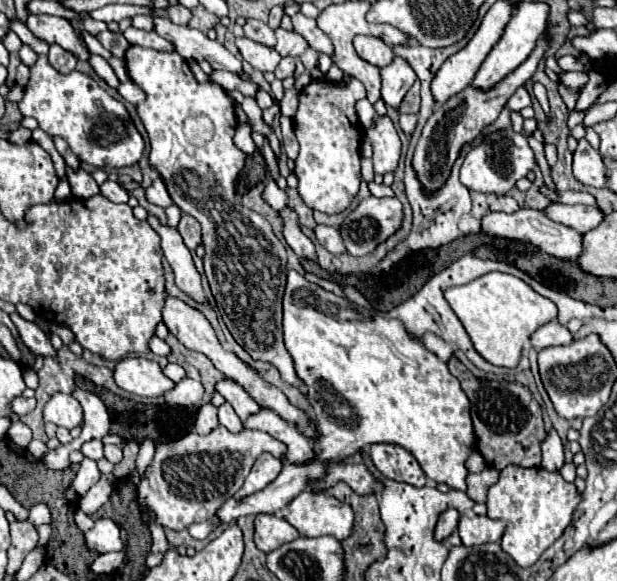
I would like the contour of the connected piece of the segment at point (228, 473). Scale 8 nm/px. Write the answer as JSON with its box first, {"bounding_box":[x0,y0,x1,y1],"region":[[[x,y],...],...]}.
{"bounding_box":[137,424,287,530],"region":[[[221,424],[215,430],[211,430],[209,434],[189,432],[179,440],[165,442],[165,444],[159,444],[155,448],[153,462],[145,470],[143,480],[137,488],[137,500],[139,500],[141,506],[145,506],[153,512],[157,524],[161,524],[163,528],[185,530],[185,528],[189,528],[189,524],[207,522],[223,506],[223,502],[229,500],[243,486],[243,480],[247,478],[255,458],[261,452],[269,452],[275,458],[285,458],[287,456],[287,446],[281,440],[277,440],[271,434],[265,434],[261,430],[243,430],[239,434],[231,434]]]}

